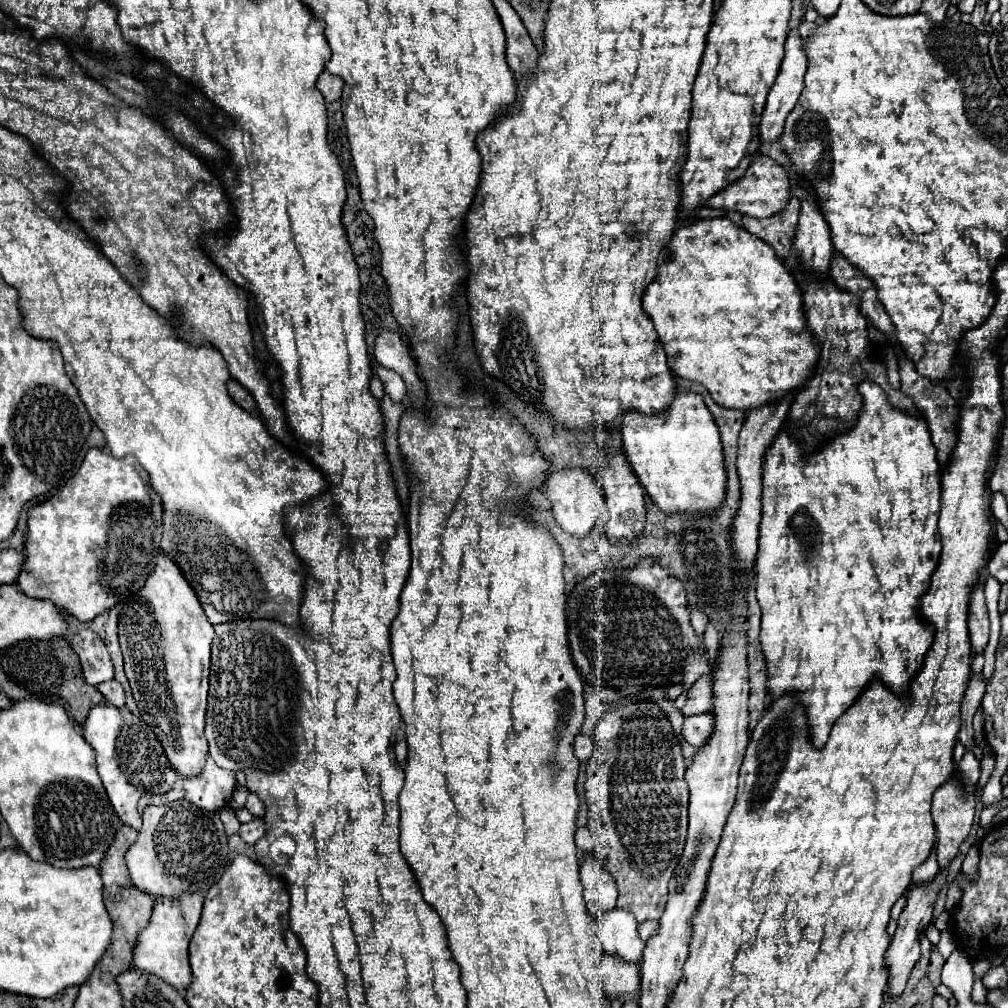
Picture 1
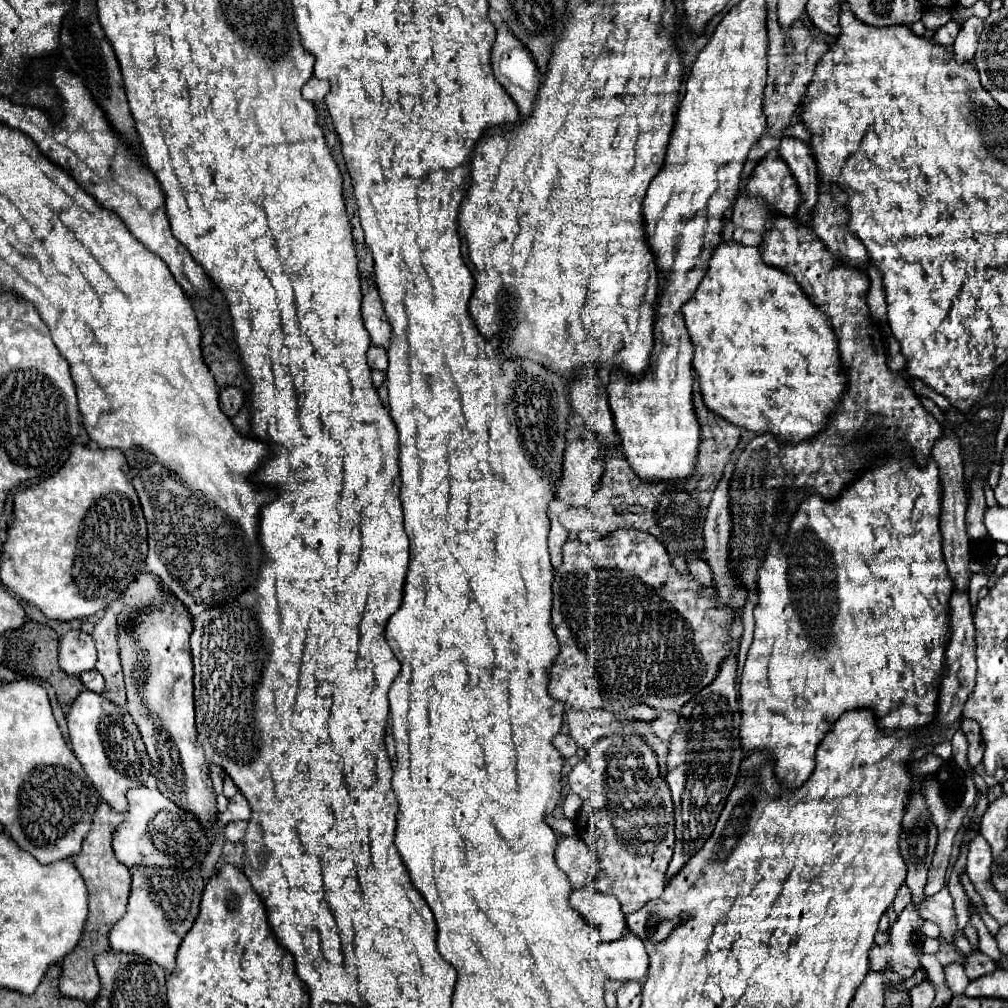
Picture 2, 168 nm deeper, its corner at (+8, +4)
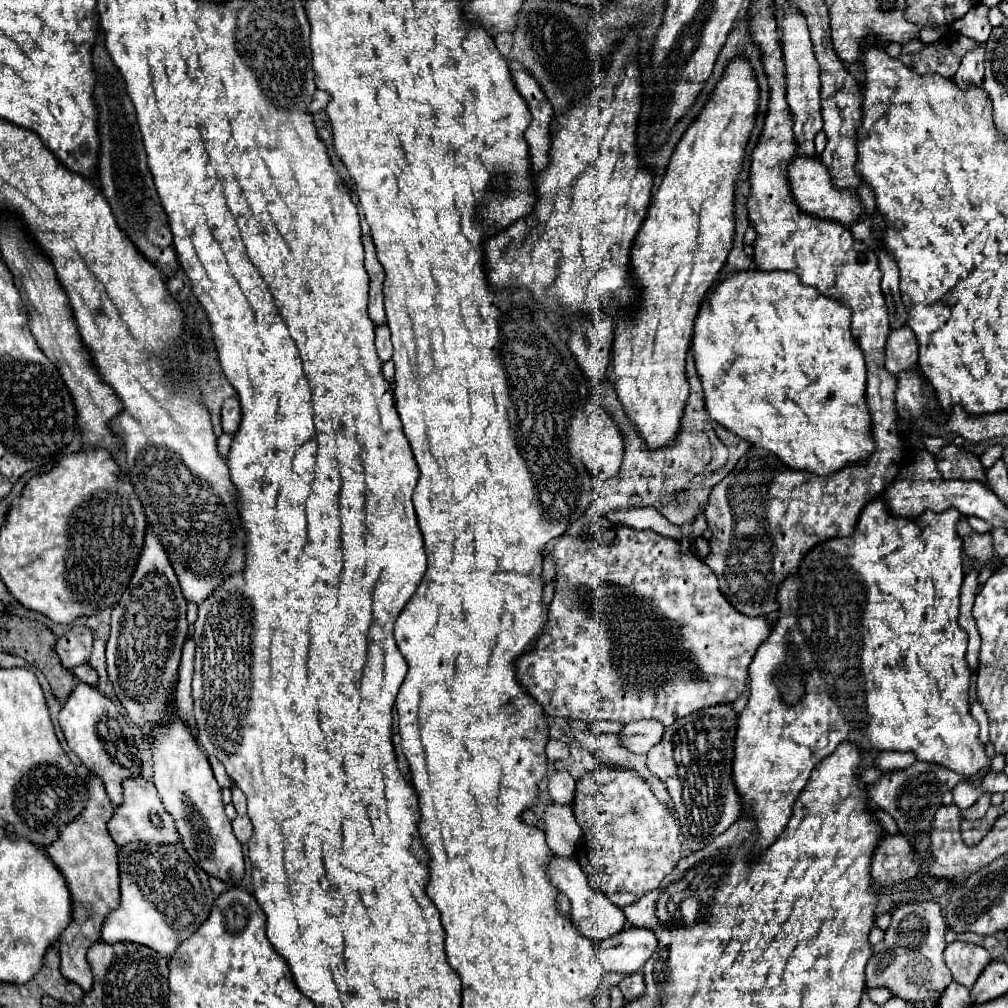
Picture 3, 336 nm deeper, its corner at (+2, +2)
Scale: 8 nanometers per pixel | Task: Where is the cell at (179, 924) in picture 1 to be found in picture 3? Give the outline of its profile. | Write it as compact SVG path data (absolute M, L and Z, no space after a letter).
M128 842L118 848L120 868L120 904L114 908L102 924L102 940L114 942L138 942L164 956L172 956L180 942L192 936L208 918L214 904L208 874L188 856L180 844L152 844L152 842Z

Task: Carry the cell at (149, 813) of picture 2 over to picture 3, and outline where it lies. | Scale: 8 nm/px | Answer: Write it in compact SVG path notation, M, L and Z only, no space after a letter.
M128 778L122 782L124 800L120 806L114 808L112 818L108 820L108 832L116 844L126 844L132 840L144 840L144 842L156 842L156 844L174 844L180 840L176 826L172 824L172 816L162 806L162 800L158 798L158 792L150 780L144 778Z

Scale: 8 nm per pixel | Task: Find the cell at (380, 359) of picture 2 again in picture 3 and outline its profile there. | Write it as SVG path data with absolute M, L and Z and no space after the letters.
M386 324L376 326L376 350L382 362L388 362L392 358L392 342L390 342L390 330Z

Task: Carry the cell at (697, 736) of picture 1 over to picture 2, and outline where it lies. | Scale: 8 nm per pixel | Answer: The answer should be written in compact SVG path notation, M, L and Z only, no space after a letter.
M660 712L660 716L652 722L654 734L668 742L672 738L672 734L678 730L678 722L680 722L680 712Z

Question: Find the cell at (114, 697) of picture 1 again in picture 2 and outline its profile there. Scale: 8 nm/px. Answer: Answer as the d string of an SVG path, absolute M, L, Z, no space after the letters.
M92 670L92 672L86 672L86 674L82 674L80 676L80 680L84 682L84 686L88 688L88 690L92 690L92 692L104 692L104 678L102 678L102 674L100 672L96 672L96 670Z

